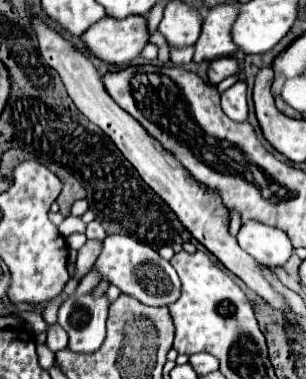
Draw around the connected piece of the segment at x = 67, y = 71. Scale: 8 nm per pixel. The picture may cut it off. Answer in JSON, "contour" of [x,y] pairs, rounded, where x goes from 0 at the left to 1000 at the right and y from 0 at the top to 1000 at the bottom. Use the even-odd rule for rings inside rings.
{"contour":[[[105,45],[105,61],[111,61],[118,92],[124,92],[124,113],[131,113],[131,145],[170,182],[190,187],[196,208],[216,224],[229,261],[261,288],[261,298],[275,309],[288,309],[307,330],[320,330],[373,372],[373,383],[399,398],[399,409],[444,441],[444,451],[471,472],[471,483],[484,483],[556,541],[556,551],[575,562],[575,573],[595,583],[595,594],[608,594],[608,604],[686,668],[699,668],[745,715],[778,726],[830,773],[843,773],[856,789],[869,789],[889,810],[935,821],[941,815],[935,794],[856,731],[850,699],[771,641],[771,625],[758,625],[745,615],[745,557],[732,551],[732,562],[725,562],[719,515],[686,504],[680,493],[654,488],[641,472],[627,472],[627,462],[503,361],[490,361],[444,314],[431,314],[405,288],[392,288],[366,266],[366,256],[340,240],[320,187],[307,182],[301,156],[288,145],[255,140],[209,98],[196,98],[176,77],[157,77],[131,50]],[[693,530],[699,530],[699,551],[693,551]]]}

